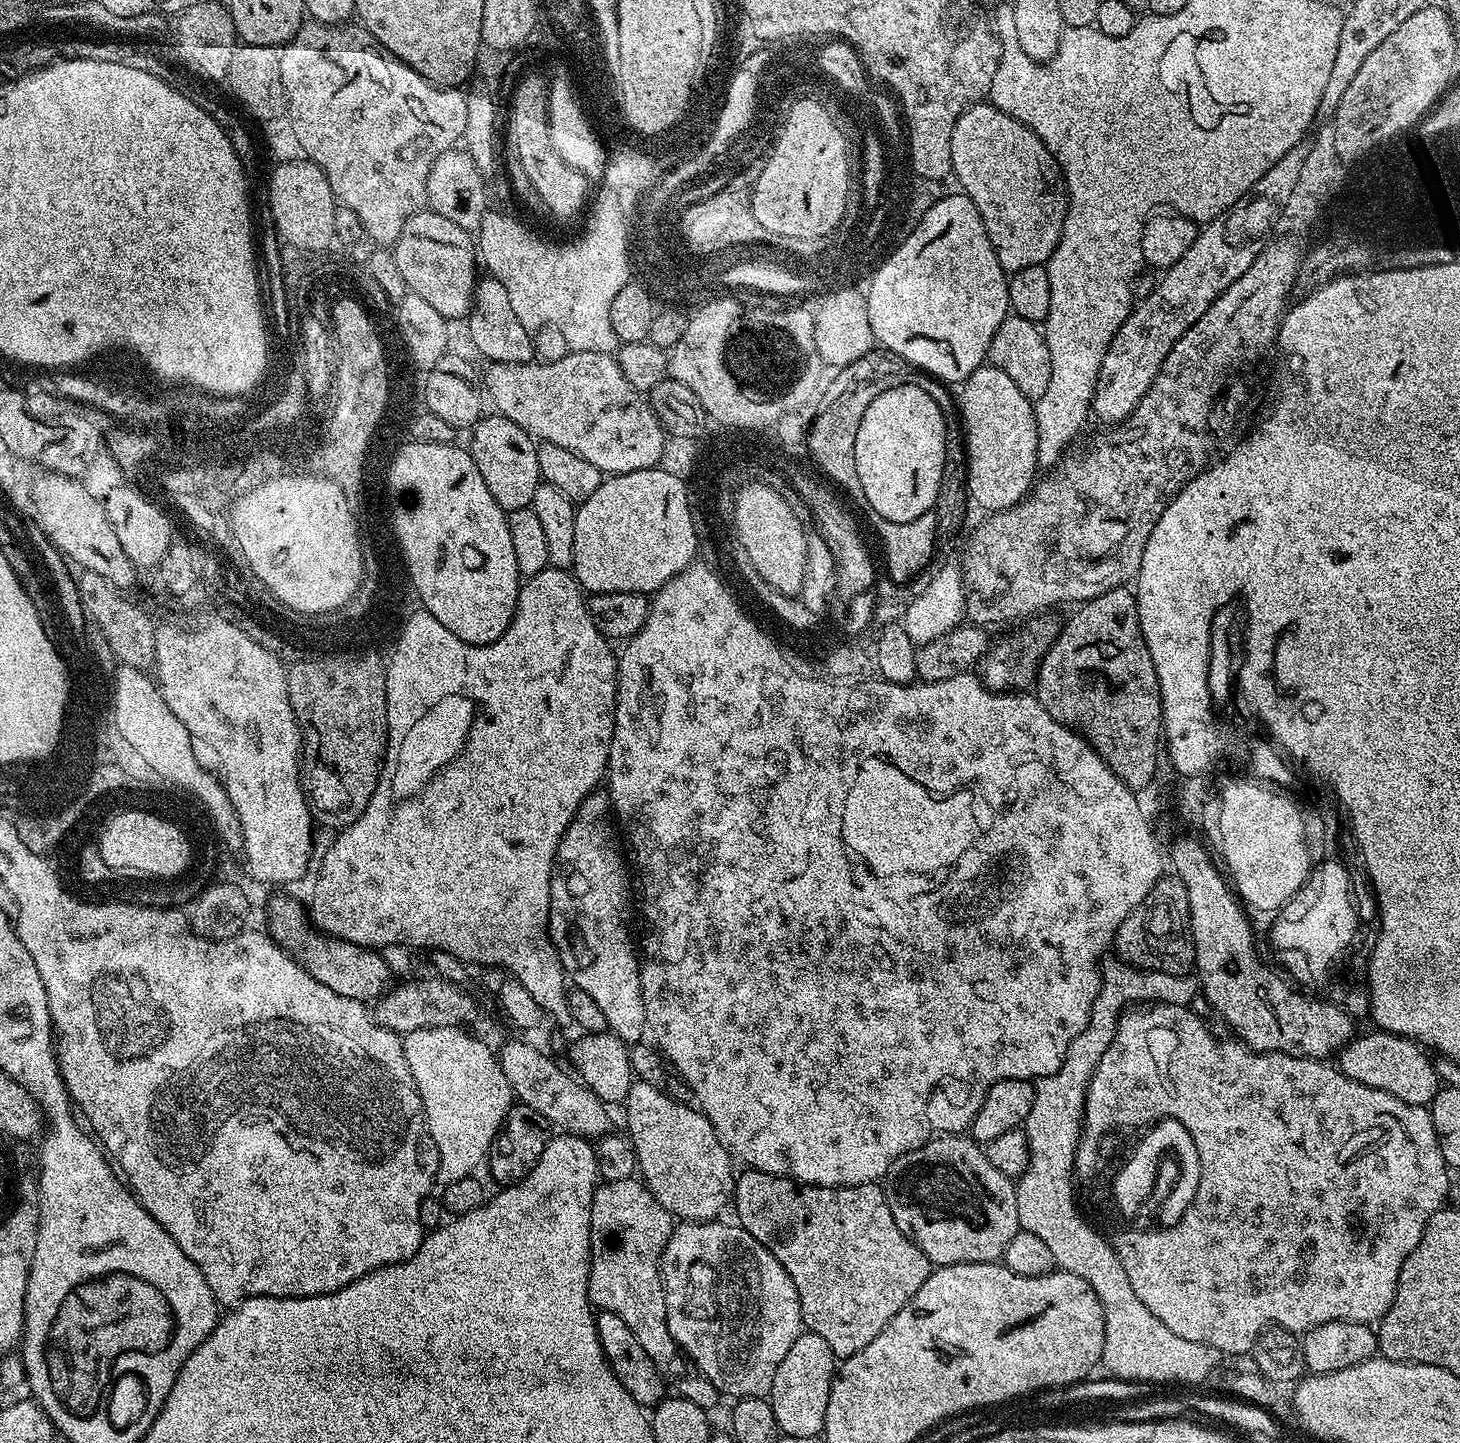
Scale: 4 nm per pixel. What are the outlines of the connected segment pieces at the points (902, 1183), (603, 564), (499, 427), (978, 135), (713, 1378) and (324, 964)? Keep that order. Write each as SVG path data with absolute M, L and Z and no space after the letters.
M940 1134L920 1148L902 1154L888 1167L887 1174L882 1177L882 1187L884 1201L888 1203L898 1230L902 1230L902 1234L906 1234L936 1266L999 1261L1010 1238L1014 1238L1020 1228L1014 1188L1009 1177L994 1170L985 1149L964 1134Z
M643 468L637 472L621 472L607 477L576 508L574 518L574 548L572 550L571 575L585 593L635 592L649 594L658 589L680 565L687 560L692 550L692 529L684 504L678 476L665 468Z
M499 414L491 415L477 420L470 432L470 451L478 466L478 474L482 474L486 490L490 490L494 502L498 502L498 506L504 509L505 513L527 508L534 498L534 490L542 483L536 444L533 437L519 428L514 421Z
M975 102L960 113L963 120L951 143L950 158L955 167L956 184L965 187L965 194L978 206L978 214L986 226L986 235L998 254L1005 273L1011 274L1026 266L1047 265L1060 240L1066 211L1066 189L1060 167L1050 150L1022 122L998 110L990 102Z
M680 1222L673 1227L668 1240L664 1244L664 1253L660 1256L660 1283L664 1285L666 1298L666 1322L676 1347L694 1365L695 1371L703 1379L708 1380L725 1397L743 1398L745 1396L767 1397L772 1390L774 1374L778 1370L778 1362L786 1358L786 1350L794 1346L802 1331L800 1319L800 1304L796 1301L794 1282L786 1274L786 1270L765 1248L754 1239L749 1232L740 1227L739 1223L720 1224L721 1222Z
M276 896L269 902L266 932L279 948L289 951L290 956L295 958L306 970L306 974L310 974L310 978L322 982L322 986L334 990L334 994L342 994L352 1000L352 968L350 968L350 964L352 962L360 964L360 966L366 964L366 968L368 968L368 955L373 949L321 934L315 927L310 926L305 905L303 908L298 901L291 900L288 896Z

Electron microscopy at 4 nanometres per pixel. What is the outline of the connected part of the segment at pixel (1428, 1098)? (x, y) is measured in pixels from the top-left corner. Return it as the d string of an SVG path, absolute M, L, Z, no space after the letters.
M1382 1030L1373 1033L1360 1038L1355 1037L1340 1050L1336 1060L1339 1071L1352 1081L1382 1090L1408 1105L1416 1107L1431 1105L1440 1089L1440 1079L1433 1063L1430 1060L1428 1062L1421 1047L1415 1041L1393 1036Z

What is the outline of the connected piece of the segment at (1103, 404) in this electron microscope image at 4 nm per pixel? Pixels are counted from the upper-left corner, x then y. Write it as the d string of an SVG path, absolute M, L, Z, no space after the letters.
M1228 213L1223 217L1223 220L1221 221L1222 228L1220 230L1220 233L1215 234L1212 230L1203 230L1201 229L1199 233L1197 233L1196 238L1193 242L1193 244L1190 245L1188 250L1182 254L1180 259L1176 261L1171 267L1168 269L1165 269L1165 272L1162 274L1162 278L1158 285L1156 285L1152 292L1140 303L1140 301L1129 311L1129 314L1127 318L1124 320L1122 326L1119 327L1119 329L1115 332L1115 336L1112 338L1111 343L1109 344L1107 350L1104 352L1103 360L1100 363L1099 372L1096 376L1095 381L1095 390L1092 392L1092 402L1090 405L1091 413L1094 415L1096 414L1097 418L1102 421L1102 424L1113 424L1113 423L1120 423L1120 421L1126 419L1129 415L1131 415L1133 409L1137 407L1137 405L1140 403L1141 397L1144 395L1147 395L1148 388L1153 382L1153 378L1157 376L1157 373L1159 371L1159 368L1161 364L1163 363L1163 360L1165 360L1166 356L1170 352L1171 348L1175 346L1175 343L1178 341L1179 338L1181 338L1182 335L1184 335L1193 325L1196 323L1197 319L1206 312L1206 310L1210 307L1210 305L1221 295L1225 289L1229 286L1230 283L1238 279L1239 276L1241 276L1242 273L1245 272L1249 265L1249 259L1244 256L1238 256L1242 258L1232 258L1233 254L1236 254L1236 249L1238 249L1239 244L1244 239L1254 239L1254 232L1252 232L1251 228L1249 226L1241 226L1237 223L1233 223L1232 217L1228 215Z

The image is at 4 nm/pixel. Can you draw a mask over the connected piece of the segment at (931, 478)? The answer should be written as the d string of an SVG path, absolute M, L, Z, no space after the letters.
M899 384L893 388L886 388L877 391L875 398L870 402L870 406L866 406L866 410L860 419L860 425L856 431L854 438L854 466L856 467L856 483L859 491L864 491L864 496L868 499L868 504L877 513L875 514L881 520L889 520L890 522L910 522L914 518L918 518L924 512L932 512L936 506L936 499L940 497L940 483L942 482L942 470L946 462L946 422L942 418L942 410L940 409L941 401L935 400L932 392L922 390L913 384Z

